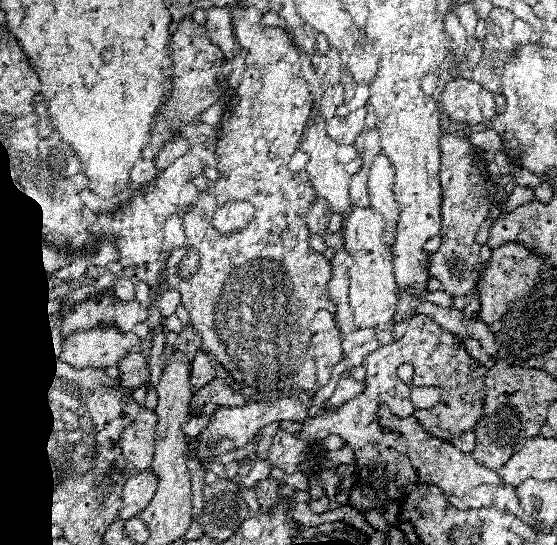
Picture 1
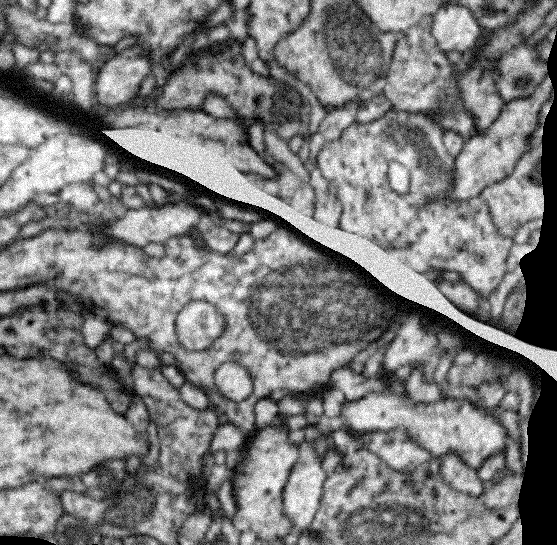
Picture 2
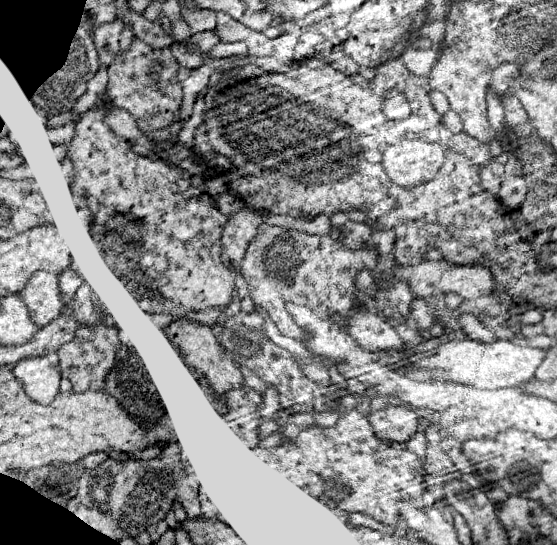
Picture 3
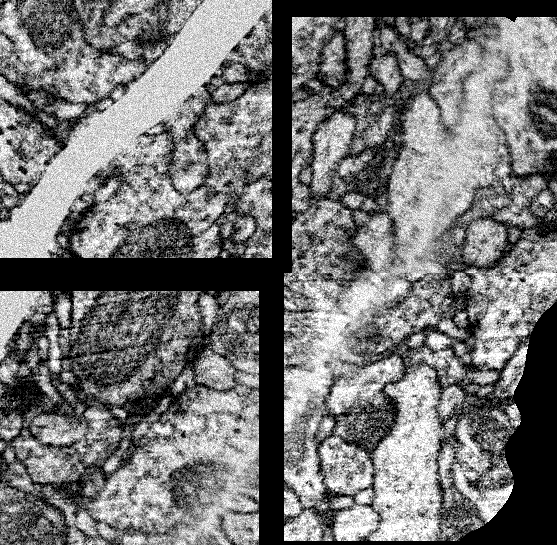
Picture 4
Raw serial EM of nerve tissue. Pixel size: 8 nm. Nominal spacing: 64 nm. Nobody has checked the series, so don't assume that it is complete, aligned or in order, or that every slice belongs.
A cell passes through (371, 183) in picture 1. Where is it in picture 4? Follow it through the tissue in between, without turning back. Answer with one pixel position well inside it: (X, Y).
(372, 241)

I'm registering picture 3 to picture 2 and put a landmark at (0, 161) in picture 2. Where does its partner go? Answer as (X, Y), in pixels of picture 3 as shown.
(543, 385)

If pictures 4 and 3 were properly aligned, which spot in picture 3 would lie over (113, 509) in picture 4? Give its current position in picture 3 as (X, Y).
(88, 148)

